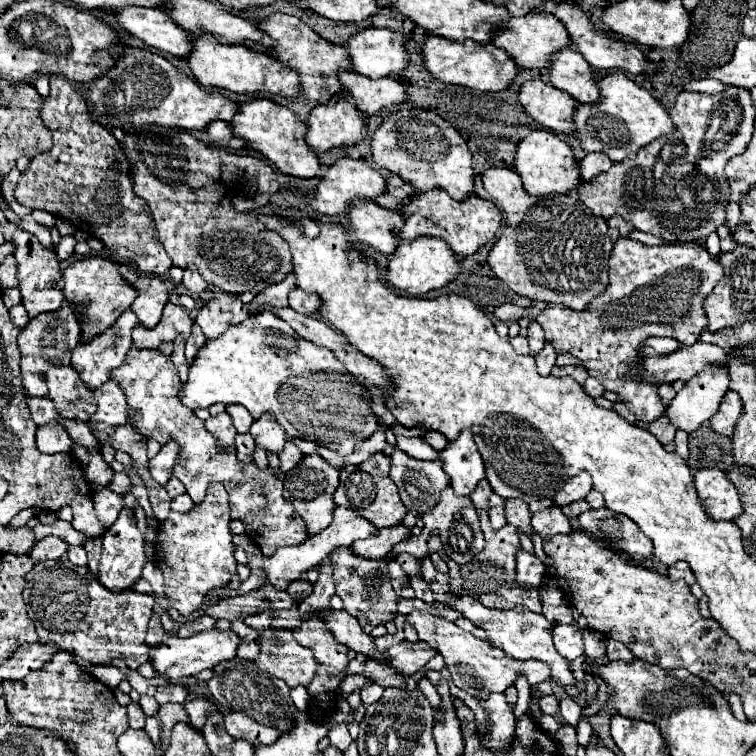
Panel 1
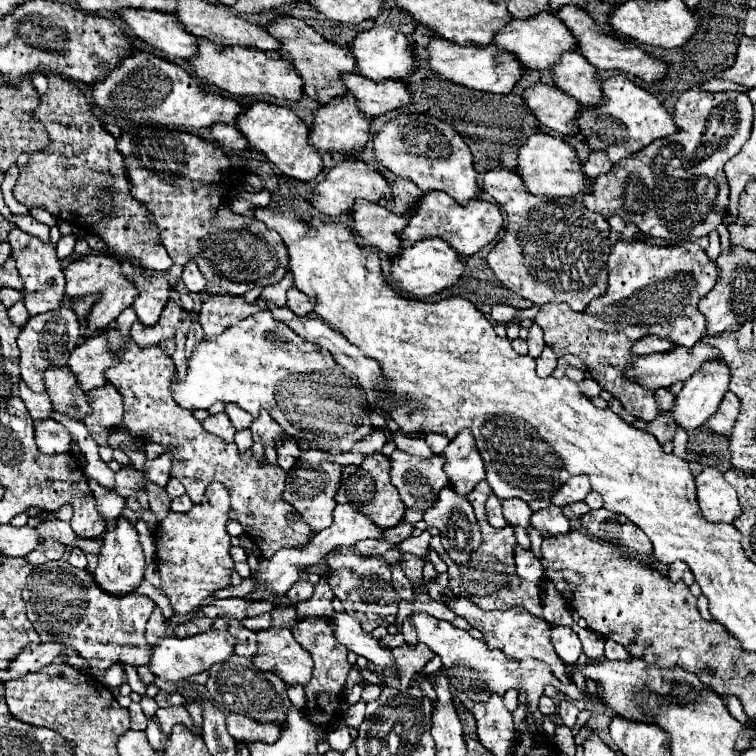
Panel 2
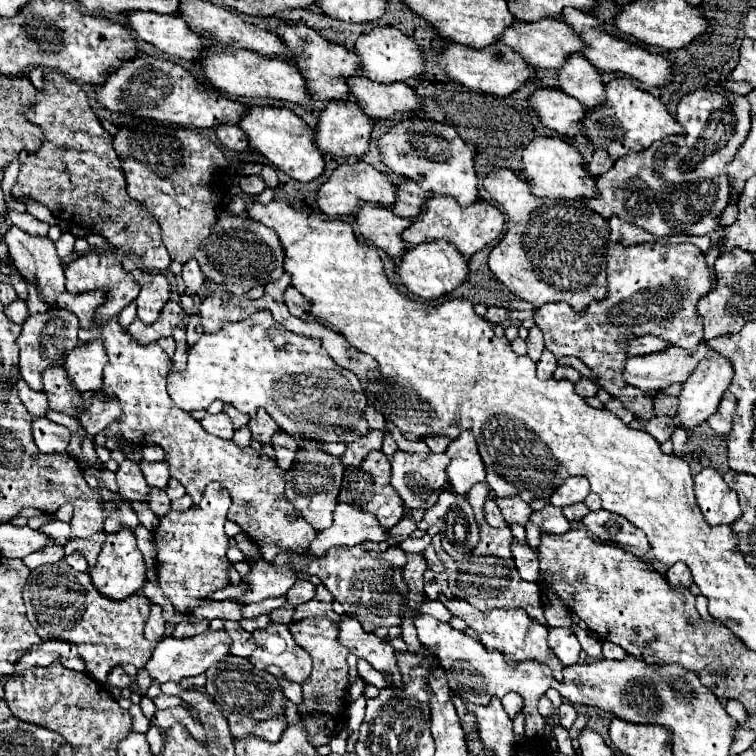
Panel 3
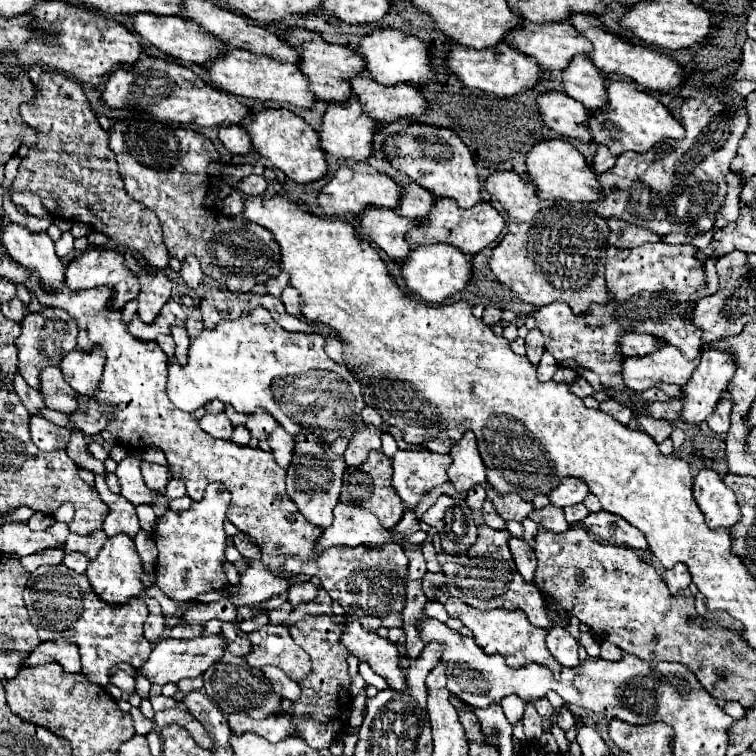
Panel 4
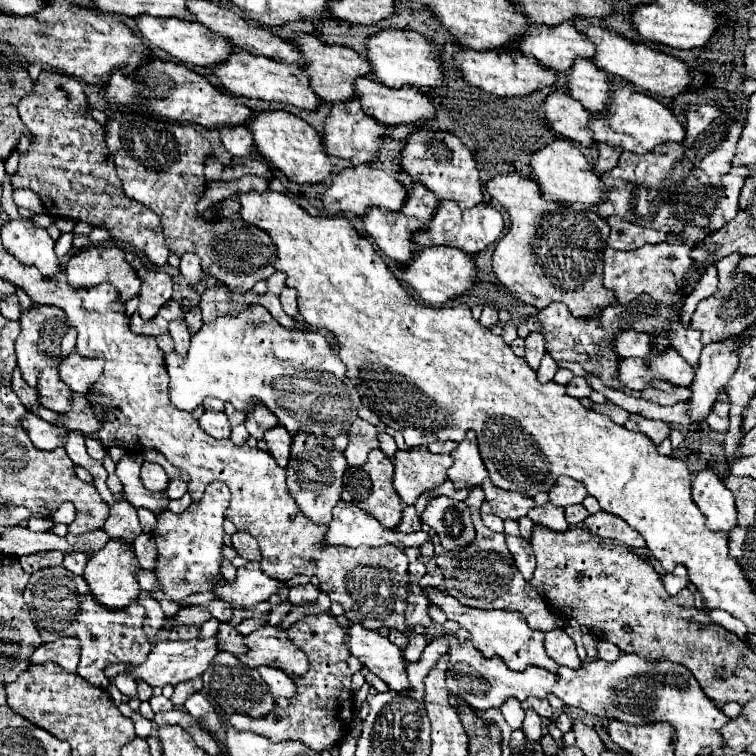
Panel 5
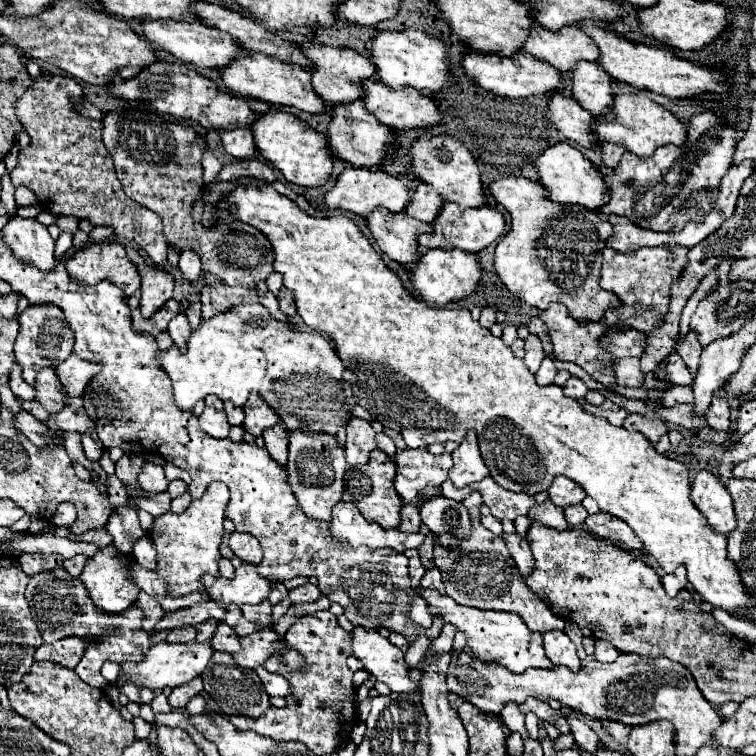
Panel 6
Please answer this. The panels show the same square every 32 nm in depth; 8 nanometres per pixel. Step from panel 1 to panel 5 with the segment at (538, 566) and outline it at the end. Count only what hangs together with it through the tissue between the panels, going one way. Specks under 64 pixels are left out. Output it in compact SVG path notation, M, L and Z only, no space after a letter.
M506 536L506 544L508 544L508 550L510 550L510 554L512 554L518 570L522 572L522 576L524 578L532 576L536 558L532 556L530 544L524 538L520 538L520 536Z

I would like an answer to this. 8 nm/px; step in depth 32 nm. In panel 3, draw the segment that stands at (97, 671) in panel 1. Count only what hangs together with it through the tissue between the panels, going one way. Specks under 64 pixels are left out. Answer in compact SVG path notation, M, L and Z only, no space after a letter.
M116 666L116 668L108 674L108 684L118 686L118 688L130 688L130 690L132 690L132 678L130 678L120 666Z

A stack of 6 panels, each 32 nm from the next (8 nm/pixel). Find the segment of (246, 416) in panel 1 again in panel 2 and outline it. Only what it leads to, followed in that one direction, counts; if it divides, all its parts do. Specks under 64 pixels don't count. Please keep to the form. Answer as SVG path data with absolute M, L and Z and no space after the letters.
M226 404L224 406L224 412L230 416L230 420L232 420L232 424L234 424L236 430L244 430L252 422L252 416L248 416L244 410L236 408L234 404Z

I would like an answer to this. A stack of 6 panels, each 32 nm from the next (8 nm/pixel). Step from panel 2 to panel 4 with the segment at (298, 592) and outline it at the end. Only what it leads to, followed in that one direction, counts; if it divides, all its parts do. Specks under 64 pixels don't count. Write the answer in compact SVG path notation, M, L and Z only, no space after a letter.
M300 582L300 584L292 584L288 590L288 602L292 606L302 604L302 602L312 602L318 594L318 588L312 582Z

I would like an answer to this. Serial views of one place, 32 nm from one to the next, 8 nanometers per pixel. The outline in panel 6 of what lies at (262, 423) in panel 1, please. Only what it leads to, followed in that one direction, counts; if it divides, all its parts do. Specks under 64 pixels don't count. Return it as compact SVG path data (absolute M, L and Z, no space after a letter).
M250 394L248 402L244 404L244 414L246 414L246 418L244 418L242 426L252 436L262 436L264 428L270 428L280 422L274 408L270 408L258 394Z

